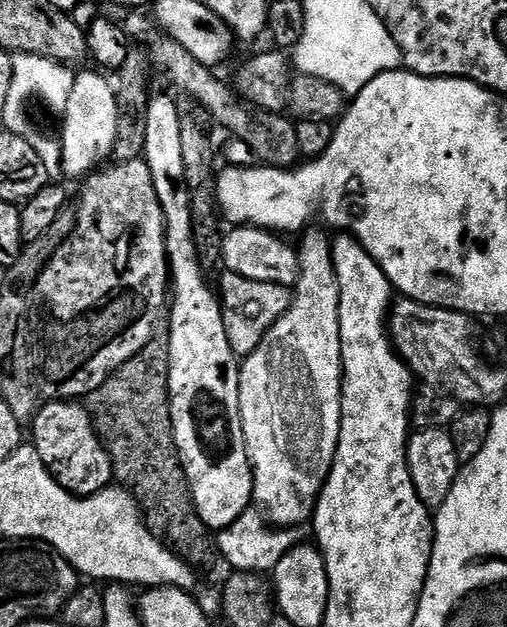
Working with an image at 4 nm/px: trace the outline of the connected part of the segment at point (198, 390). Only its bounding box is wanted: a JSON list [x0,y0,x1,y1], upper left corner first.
[143,94,254,532]

